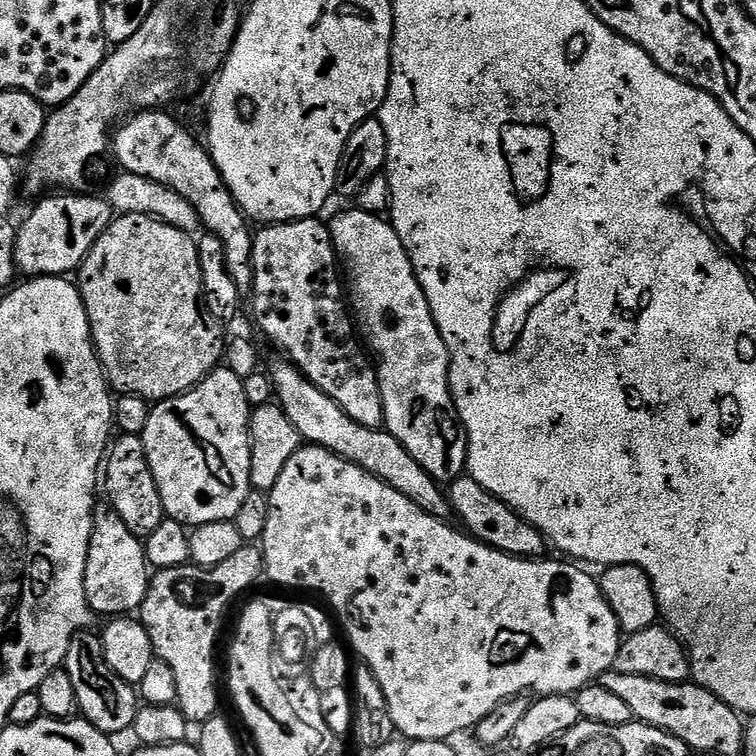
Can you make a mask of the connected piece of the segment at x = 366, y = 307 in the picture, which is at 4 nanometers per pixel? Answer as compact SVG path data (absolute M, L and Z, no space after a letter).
M357 207L351 211L340 212L330 220L328 232L332 236L336 259L346 281L346 300L351 315L363 343L374 357L384 407L384 428L394 438L398 438L402 446L406 446L406 454L410 454L410 458L414 458L414 462L418 462L426 474L441 482L451 482L465 475L468 466L468 435L452 401L452 391L448 389L450 354L446 350L446 342L442 342L442 334L434 322L430 302L426 302L426 294L414 274L414 266L406 254L406 246L402 246L402 238L398 238L391 223L383 215L364 212Z

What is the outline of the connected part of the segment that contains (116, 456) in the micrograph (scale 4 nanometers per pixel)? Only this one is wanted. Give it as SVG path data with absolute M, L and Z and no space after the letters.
M117 435L111 441L102 465L102 492L108 495L107 503L126 522L126 530L146 538L166 519L162 498L154 482L154 474L146 458L146 446L140 436Z

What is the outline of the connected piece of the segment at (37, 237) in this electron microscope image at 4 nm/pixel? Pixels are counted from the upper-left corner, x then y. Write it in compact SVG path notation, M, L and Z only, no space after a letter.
M100 194L45 195L45 200L24 221L19 221L16 230L16 267L25 277L67 277L79 269L94 242L98 242L114 219L112 203L103 195L96 195Z

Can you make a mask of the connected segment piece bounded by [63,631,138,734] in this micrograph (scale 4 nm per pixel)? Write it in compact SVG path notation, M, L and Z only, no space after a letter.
M79 631L70 642L68 657L63 667L70 674L70 682L74 682L74 694L78 698L79 715L93 724L100 732L117 734L127 733L132 727L138 707L138 696L133 685L128 684L106 662L106 654L102 650L100 636L95 631Z

